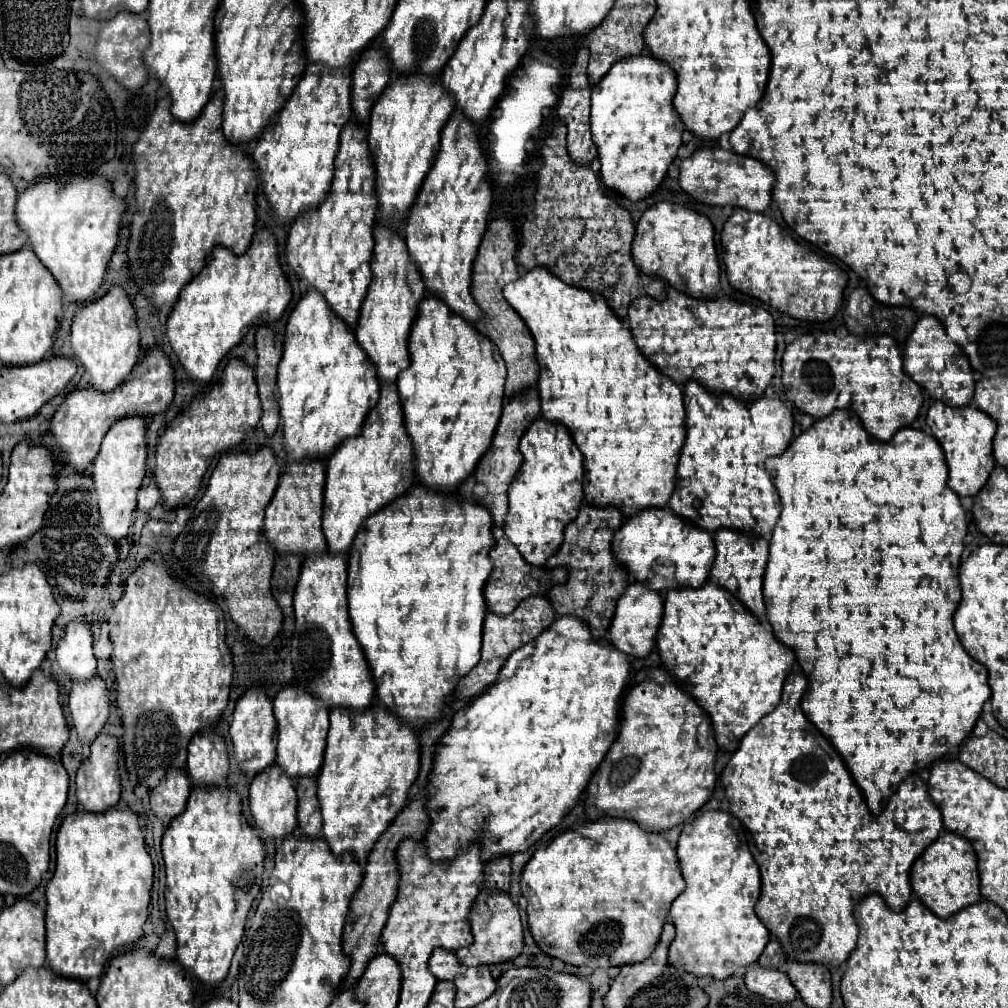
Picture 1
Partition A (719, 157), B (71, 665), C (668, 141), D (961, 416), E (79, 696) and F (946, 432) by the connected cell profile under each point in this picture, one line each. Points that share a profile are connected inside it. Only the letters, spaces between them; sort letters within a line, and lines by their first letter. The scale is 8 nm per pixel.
A
B
C
D F
E

